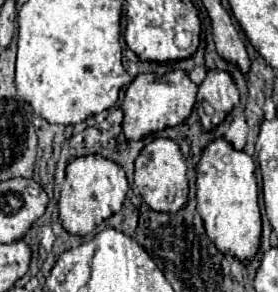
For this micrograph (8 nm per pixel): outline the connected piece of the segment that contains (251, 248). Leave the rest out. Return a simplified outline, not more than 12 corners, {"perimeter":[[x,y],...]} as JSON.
{"perimeter":[[215,139],[197,165],[197,213],[223,253],[261,245],[255,163]]}

